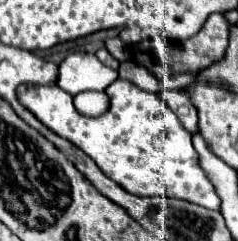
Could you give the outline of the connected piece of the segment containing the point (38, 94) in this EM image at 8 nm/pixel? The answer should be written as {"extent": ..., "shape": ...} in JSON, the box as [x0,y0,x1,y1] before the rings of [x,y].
{"extent":[17,79,221,211],"shape":[[[117,79],[105,89],[109,109],[99,117],[87,117],[73,105],[73,97],[57,85],[19,85],[17,99],[55,135],[83,149],[95,165],[107,173],[125,191],[139,197],[175,197],[205,209],[221,211],[221,199],[199,165],[189,131],[183,129],[177,115],[161,101],[157,93]]]}

